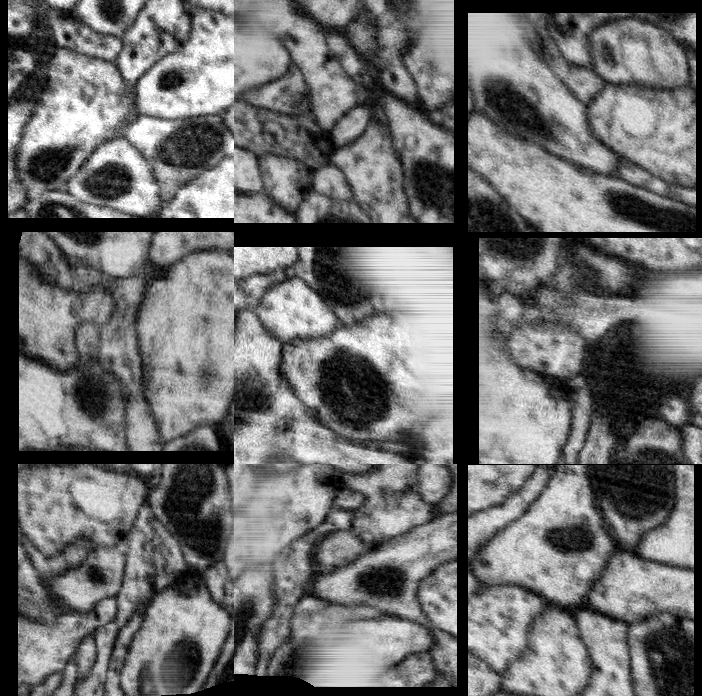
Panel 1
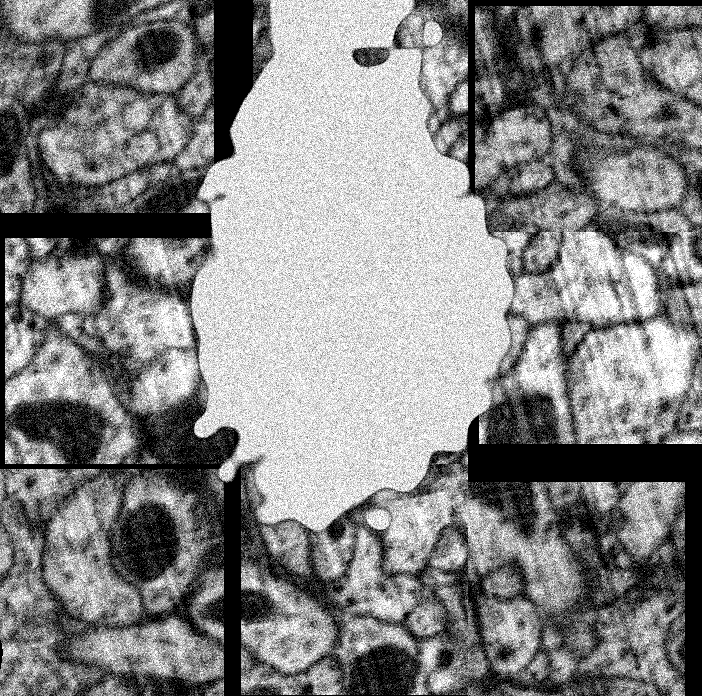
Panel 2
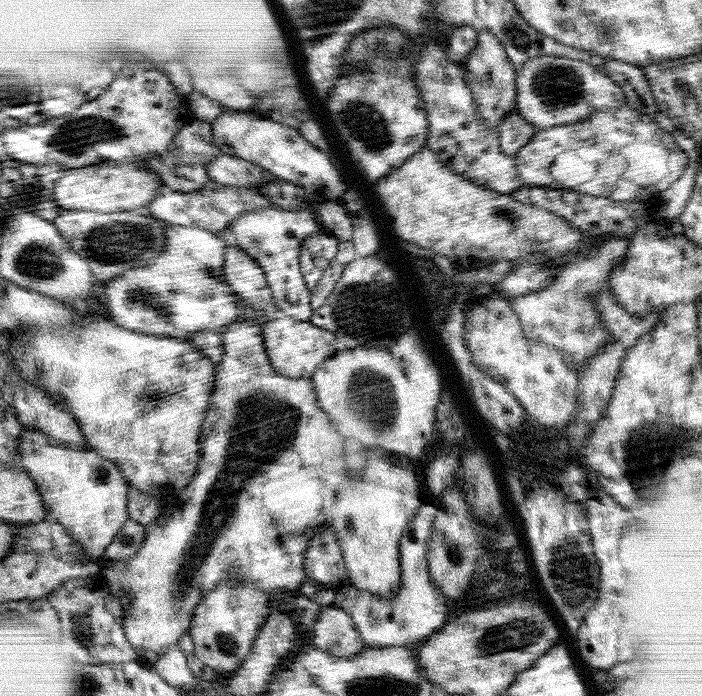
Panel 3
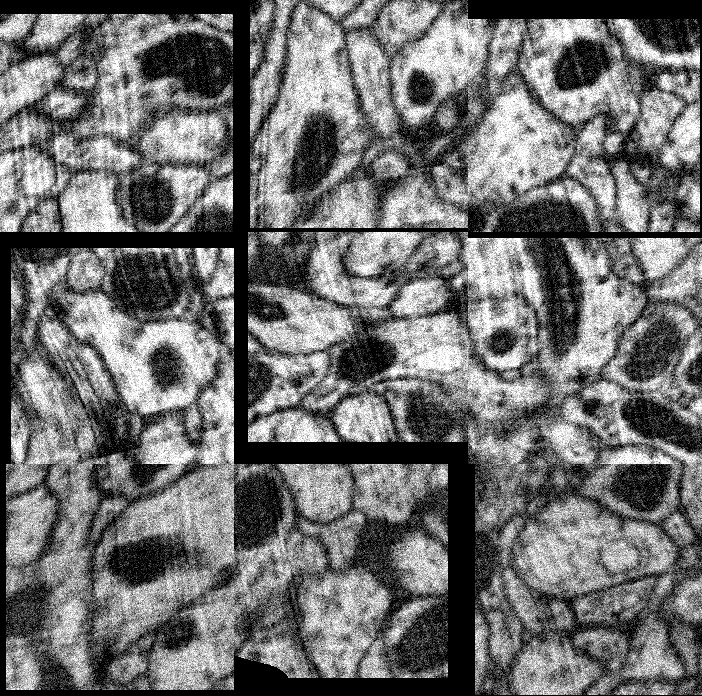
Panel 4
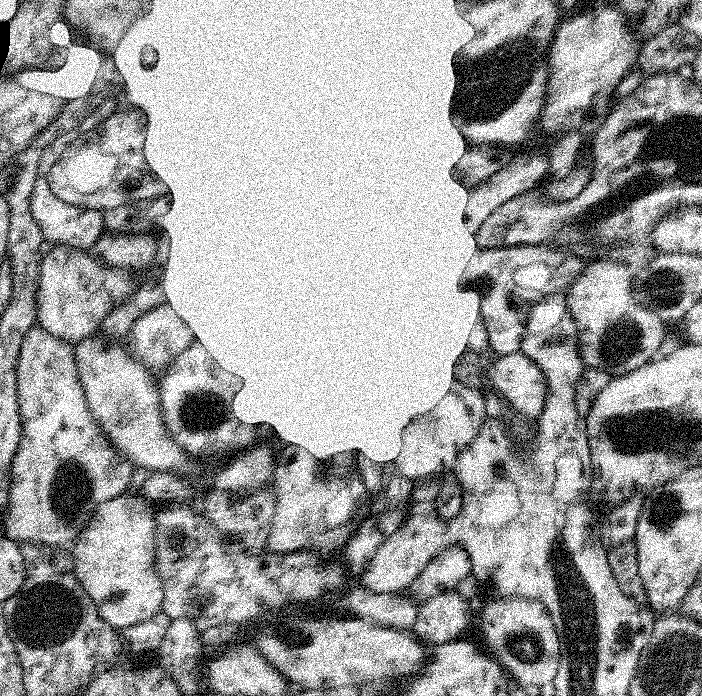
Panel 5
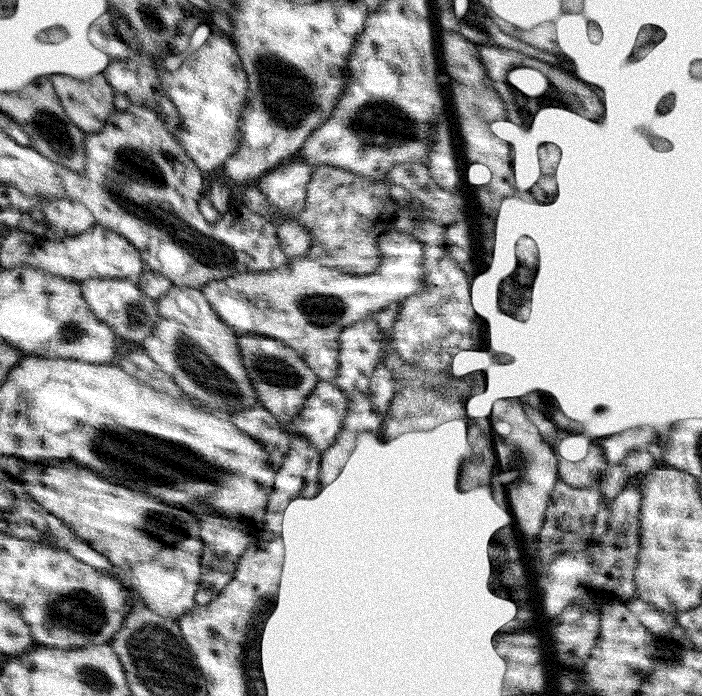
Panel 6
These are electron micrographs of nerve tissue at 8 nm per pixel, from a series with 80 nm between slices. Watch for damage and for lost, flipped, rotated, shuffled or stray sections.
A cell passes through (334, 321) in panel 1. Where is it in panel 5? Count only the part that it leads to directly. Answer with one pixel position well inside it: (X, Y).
(519, 381)

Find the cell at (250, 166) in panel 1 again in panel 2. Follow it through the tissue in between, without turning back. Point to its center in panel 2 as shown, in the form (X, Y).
(540, 252)

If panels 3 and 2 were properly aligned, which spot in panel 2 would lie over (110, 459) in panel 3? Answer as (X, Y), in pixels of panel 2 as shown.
(664, 433)

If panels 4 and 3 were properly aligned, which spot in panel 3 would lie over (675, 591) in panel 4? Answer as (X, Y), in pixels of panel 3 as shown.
(508, 207)

